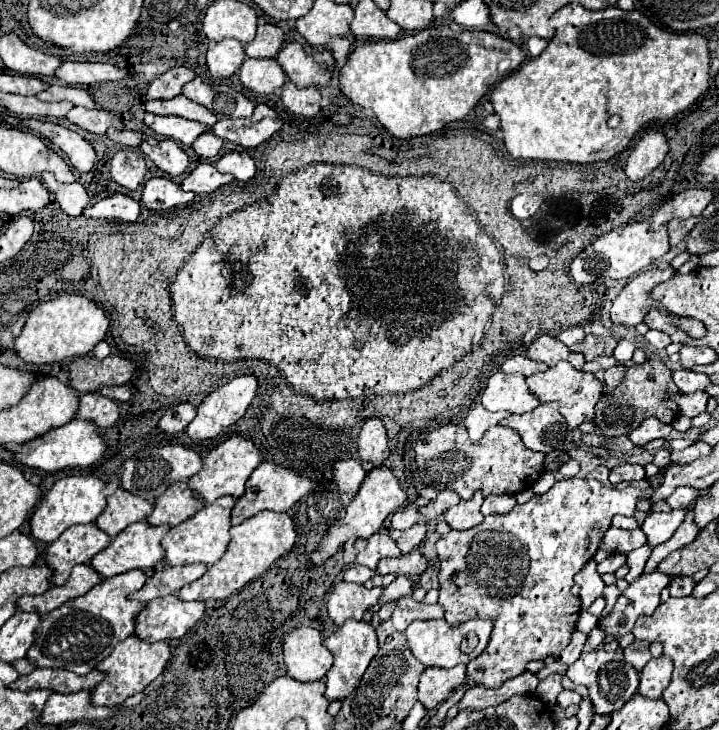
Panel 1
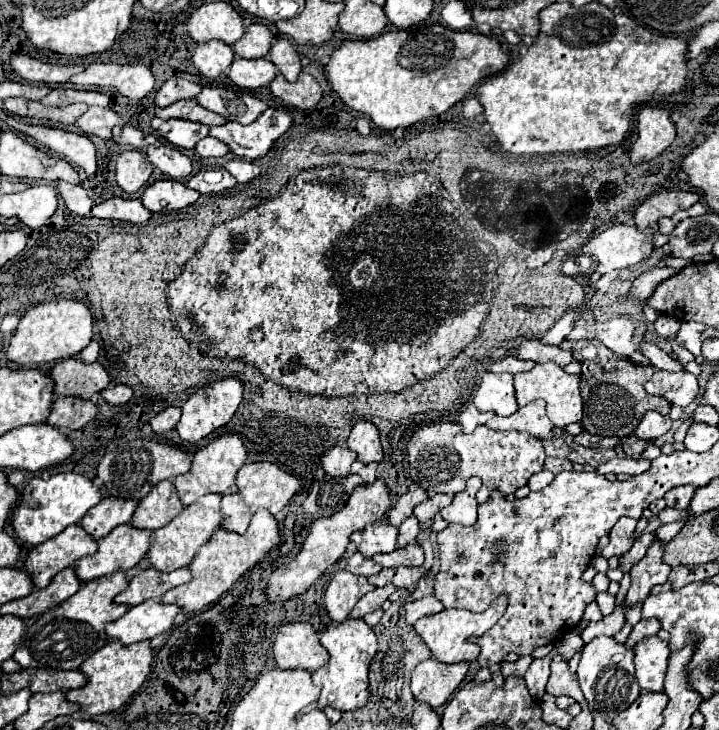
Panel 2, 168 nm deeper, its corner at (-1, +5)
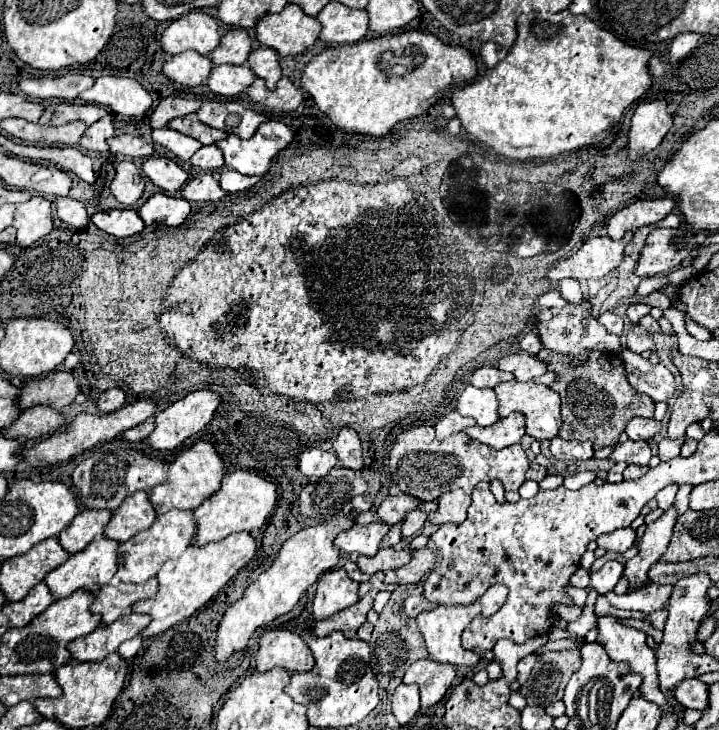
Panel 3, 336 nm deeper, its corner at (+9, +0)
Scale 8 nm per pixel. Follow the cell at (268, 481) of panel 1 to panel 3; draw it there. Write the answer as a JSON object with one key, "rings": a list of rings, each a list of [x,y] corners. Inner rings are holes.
{"rings":[[[234,470],[228,472],[222,478],[222,486],[212,498],[206,498],[196,510],[196,536],[192,538],[194,546],[204,546],[208,542],[218,542],[234,532],[244,532],[244,530],[256,530],[266,524],[270,518],[274,506],[276,506],[276,484],[268,482],[266,478],[250,472],[250,470]]]}

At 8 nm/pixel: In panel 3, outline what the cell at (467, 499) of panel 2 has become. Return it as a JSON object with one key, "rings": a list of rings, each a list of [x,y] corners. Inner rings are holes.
{"rings":[[[452,490],[438,498],[438,508],[428,516],[430,524],[448,524],[448,522],[464,522],[466,510],[470,506],[470,496],[464,490]]]}

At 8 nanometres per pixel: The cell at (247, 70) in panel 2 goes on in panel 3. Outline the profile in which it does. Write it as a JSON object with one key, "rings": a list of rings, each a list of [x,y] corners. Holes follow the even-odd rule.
{"rings":[[[248,64],[240,66],[214,66],[208,78],[208,88],[218,96],[236,96],[246,90],[256,76]]]}

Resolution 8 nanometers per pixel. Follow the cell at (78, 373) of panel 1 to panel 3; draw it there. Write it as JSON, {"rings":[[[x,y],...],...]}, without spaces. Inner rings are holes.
{"rings":[[[54,370],[42,378],[28,380],[26,384],[22,384],[18,396],[18,408],[24,410],[36,404],[44,404],[54,410],[60,410],[70,406],[78,392],[80,392],[78,382],[70,372]]]}

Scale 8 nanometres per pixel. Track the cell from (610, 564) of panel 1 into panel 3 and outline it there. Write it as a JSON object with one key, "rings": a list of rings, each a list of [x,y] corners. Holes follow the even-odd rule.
{"rings":[[[620,528],[612,534],[604,534],[596,540],[596,544],[608,552],[626,552],[634,544],[636,532],[632,528]]]}

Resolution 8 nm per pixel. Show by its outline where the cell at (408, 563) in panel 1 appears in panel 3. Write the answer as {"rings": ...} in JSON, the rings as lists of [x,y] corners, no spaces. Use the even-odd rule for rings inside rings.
{"rings":[[[380,548],[376,552],[376,556],[372,556],[372,558],[358,556],[358,560],[356,560],[360,570],[366,574],[374,574],[380,570],[386,572],[392,568],[400,568],[408,562],[410,562],[410,550],[406,550],[406,548]]]}

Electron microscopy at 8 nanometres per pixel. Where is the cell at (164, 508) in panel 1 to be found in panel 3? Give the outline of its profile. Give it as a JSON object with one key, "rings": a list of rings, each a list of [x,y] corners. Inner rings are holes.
{"rings":[[[134,492],[132,496],[126,496],[116,512],[112,512],[112,518],[108,526],[104,528],[104,536],[116,542],[126,542],[134,534],[146,530],[156,520],[156,510],[148,500],[146,492]]]}

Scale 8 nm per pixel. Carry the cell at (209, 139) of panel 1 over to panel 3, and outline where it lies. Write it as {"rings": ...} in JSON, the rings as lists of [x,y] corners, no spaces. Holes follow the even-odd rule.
{"rings":[[[202,146],[190,160],[192,166],[200,168],[200,170],[206,170],[206,172],[212,172],[212,170],[218,170],[224,166],[224,158],[222,158],[222,152],[218,146]]]}

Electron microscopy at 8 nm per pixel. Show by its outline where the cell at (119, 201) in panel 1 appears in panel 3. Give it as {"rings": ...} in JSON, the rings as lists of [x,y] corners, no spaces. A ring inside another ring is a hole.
{"rings":[[[106,210],[92,216],[92,222],[106,234],[128,238],[144,230],[144,222],[134,210]]]}

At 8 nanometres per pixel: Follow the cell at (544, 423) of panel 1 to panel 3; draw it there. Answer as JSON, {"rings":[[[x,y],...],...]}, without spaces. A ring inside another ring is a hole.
{"rings":[[[514,412],[508,418],[498,420],[496,424],[488,426],[488,428],[472,426],[472,428],[466,428],[464,432],[470,438],[474,438],[474,440],[478,440],[482,444],[488,444],[488,446],[500,450],[500,448],[506,448],[506,446],[512,446],[512,444],[520,442],[520,438],[524,436],[524,416],[518,414],[518,412]]]}

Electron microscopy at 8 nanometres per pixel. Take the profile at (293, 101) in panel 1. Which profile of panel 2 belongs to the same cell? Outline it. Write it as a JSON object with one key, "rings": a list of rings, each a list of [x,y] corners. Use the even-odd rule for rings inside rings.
{"rings":[[[278,73],[278,77],[270,83],[270,91],[284,103],[302,111],[314,109],[322,99],[322,85],[308,73],[300,73],[294,83],[286,81],[286,77]]]}

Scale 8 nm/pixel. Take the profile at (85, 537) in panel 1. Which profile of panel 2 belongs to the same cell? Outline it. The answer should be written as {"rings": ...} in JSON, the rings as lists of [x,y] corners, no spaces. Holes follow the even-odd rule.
{"rings":[[[72,525],[42,545],[36,545],[26,559],[26,571],[32,575],[36,587],[46,587],[56,573],[72,567],[80,557],[96,553],[96,549],[96,539],[84,533],[82,525]]]}

